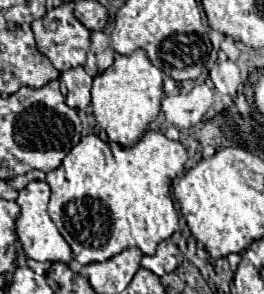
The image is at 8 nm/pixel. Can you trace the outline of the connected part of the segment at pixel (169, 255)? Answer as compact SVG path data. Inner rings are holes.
M163 241L163 243L157 245L157 253L155 253L155 255L151 255L151 257L145 255L145 257L143 257L141 265L143 265L145 269L153 271L155 275L163 277L165 273L171 273L171 271L177 267L175 253L177 253L175 245L169 243L169 241Z

